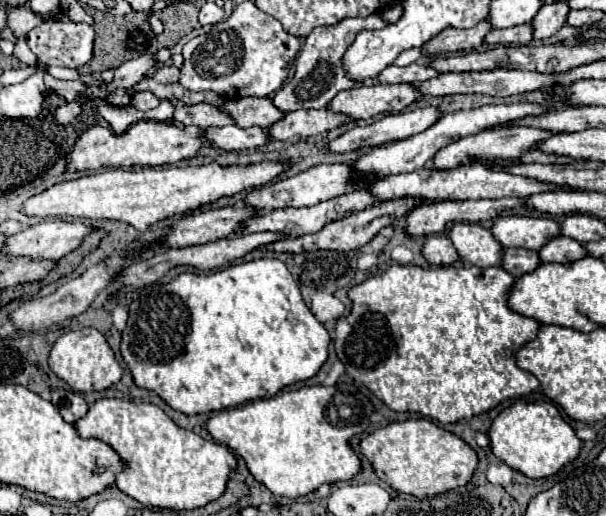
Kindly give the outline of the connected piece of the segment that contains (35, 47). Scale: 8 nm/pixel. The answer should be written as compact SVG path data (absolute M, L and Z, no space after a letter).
M44 21L26 35L28 47L44 65L78 69L90 63L94 27L74 21Z

